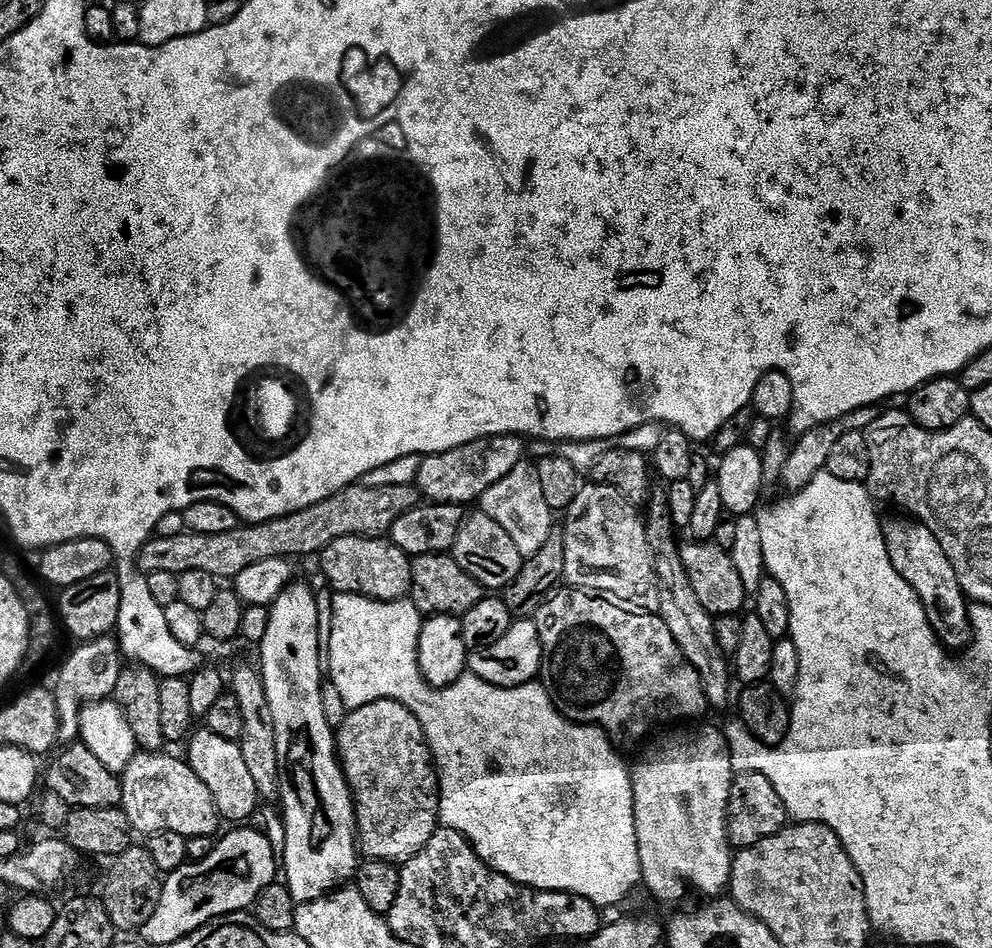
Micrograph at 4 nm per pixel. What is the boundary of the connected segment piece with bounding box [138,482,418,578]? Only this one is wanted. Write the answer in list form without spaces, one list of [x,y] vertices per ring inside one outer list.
[[[362,482],[343,488],[330,498],[322,502],[314,502],[314,506],[306,506],[306,510],[292,512],[289,516],[279,516],[273,520],[267,520],[261,524],[245,523],[239,528],[230,530],[226,534],[194,534],[185,530],[174,538],[162,538],[156,536],[147,540],[141,550],[138,563],[141,572],[145,574],[174,574],[181,576],[186,570],[206,570],[206,574],[217,578],[234,578],[246,570],[246,566],[254,566],[254,562],[262,562],[266,558],[297,558],[296,556],[315,557],[334,538],[346,538],[347,536],[379,536],[391,533],[394,522],[402,518],[410,509],[418,503],[418,492],[413,485],[403,484],[402,486],[366,486]]]

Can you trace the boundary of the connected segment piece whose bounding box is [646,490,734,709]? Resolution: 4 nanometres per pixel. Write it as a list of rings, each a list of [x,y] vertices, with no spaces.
[[[653,491],[646,501],[647,508],[648,541],[656,558],[658,606],[660,607],[658,615],[666,622],[666,630],[670,630],[670,634],[674,634],[674,642],[678,642],[678,646],[690,662],[690,666],[694,666],[694,670],[698,670],[698,674],[702,678],[702,690],[706,694],[709,705],[713,709],[724,708],[728,704],[732,684],[734,685],[733,677],[730,675],[730,660],[716,639],[714,617],[705,610],[702,602],[698,602],[698,594],[694,594],[694,586],[690,586],[690,578],[686,578],[686,568],[682,566],[680,547],[678,539],[676,540],[678,529],[671,522],[668,509],[667,491]]]

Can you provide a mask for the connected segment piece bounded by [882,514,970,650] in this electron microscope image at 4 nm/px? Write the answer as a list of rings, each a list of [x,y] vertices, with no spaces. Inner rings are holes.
[[[896,514],[893,520],[885,519],[882,531],[886,542],[886,554],[890,554],[894,570],[898,570],[898,574],[902,574],[906,582],[910,582],[914,594],[918,594],[926,610],[926,618],[940,643],[949,650],[967,649],[970,643],[970,601],[964,595],[964,587],[961,586],[958,574],[954,570],[954,562],[950,562],[950,558],[946,558],[946,550],[942,550],[942,542],[938,542],[938,538],[934,538],[931,530],[919,520],[905,518],[900,514]]]

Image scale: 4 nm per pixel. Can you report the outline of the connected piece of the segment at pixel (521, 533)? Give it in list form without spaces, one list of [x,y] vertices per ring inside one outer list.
[[[525,462],[514,466],[514,470],[506,474],[506,478],[494,482],[494,486],[490,486],[490,490],[480,496],[478,504],[485,514],[498,522],[498,526],[502,526],[502,530],[506,530],[506,534],[510,534],[514,546],[518,546],[518,550],[526,558],[538,554],[538,550],[542,550],[546,538],[550,538],[554,530],[554,513],[550,506],[546,506],[535,463]]]

